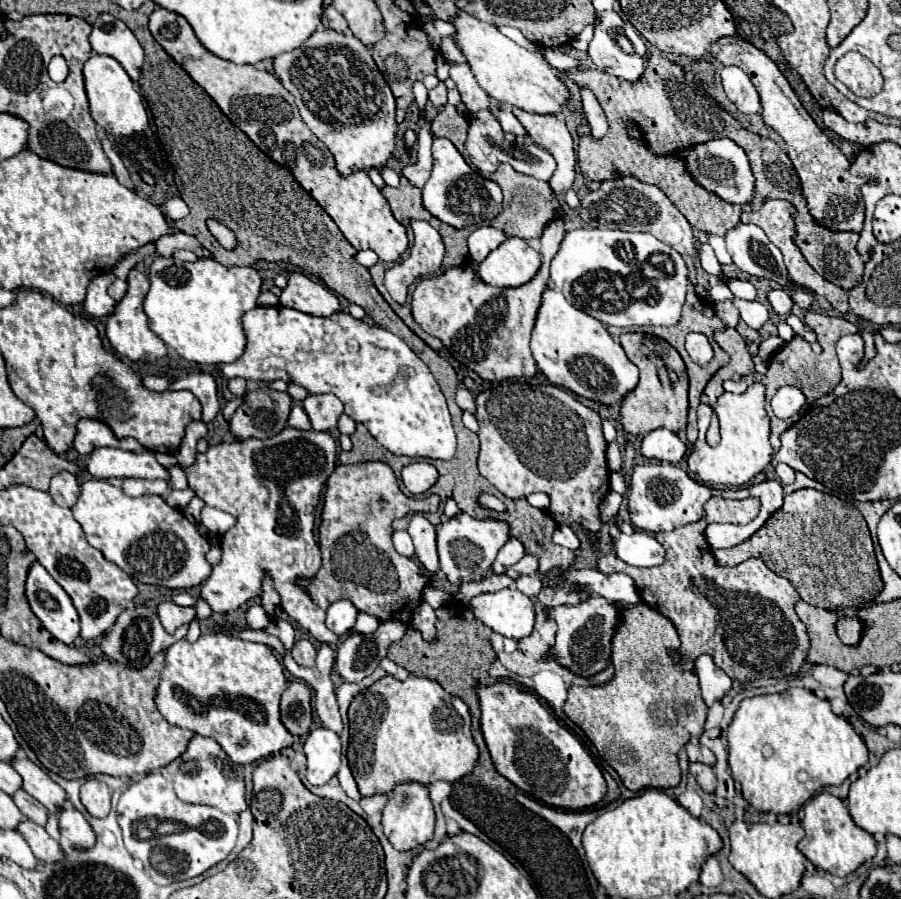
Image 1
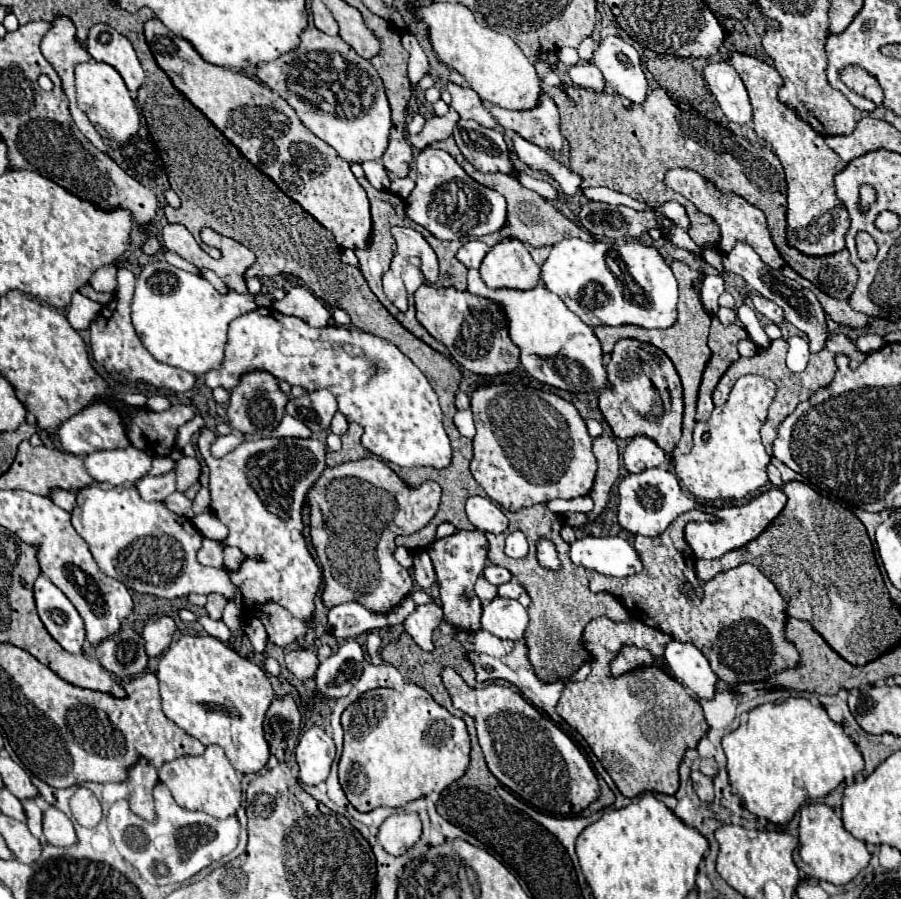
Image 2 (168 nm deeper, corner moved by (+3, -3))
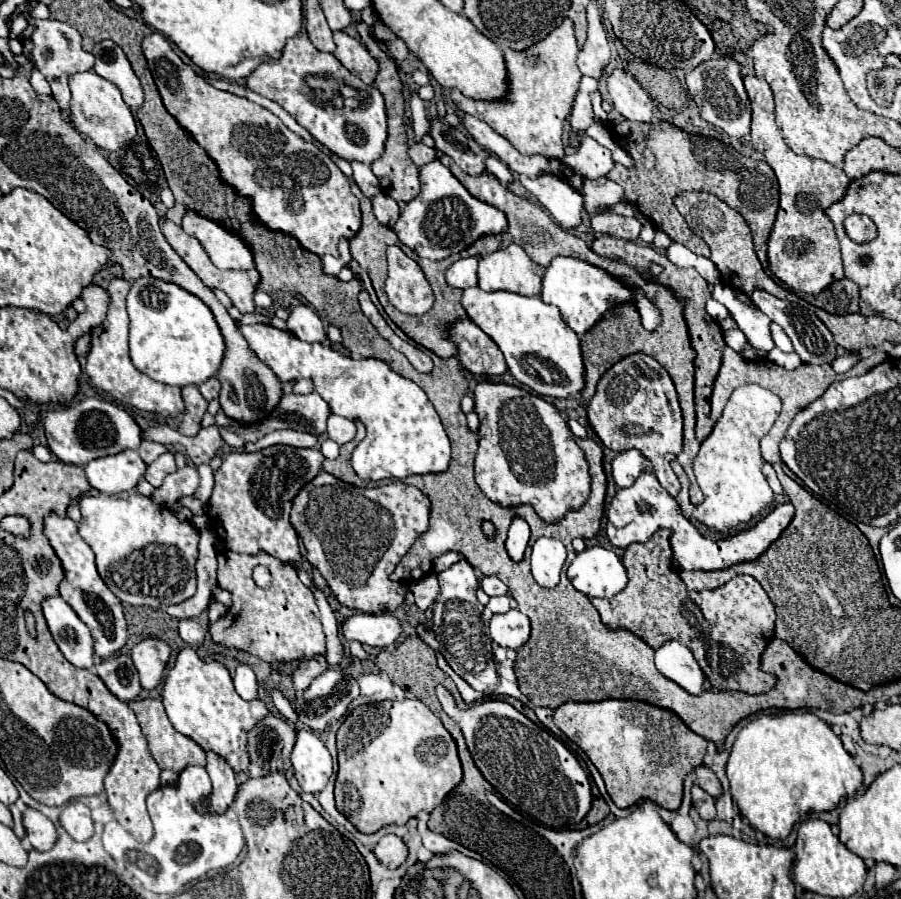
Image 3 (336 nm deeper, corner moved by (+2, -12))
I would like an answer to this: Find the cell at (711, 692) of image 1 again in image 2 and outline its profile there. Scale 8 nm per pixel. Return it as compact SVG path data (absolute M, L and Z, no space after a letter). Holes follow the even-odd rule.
M670 640L664 646L664 660L672 674L698 698L710 700L716 690L716 674L710 670L704 654L692 642Z

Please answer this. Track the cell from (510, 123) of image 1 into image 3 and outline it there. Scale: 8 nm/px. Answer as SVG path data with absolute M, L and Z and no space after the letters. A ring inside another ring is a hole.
M521 175L519 181L539 199L543 207L549 209L563 229L573 229L581 223L583 195L579 195L575 187L567 187L559 175L539 175L539 179L527 179L527 175Z

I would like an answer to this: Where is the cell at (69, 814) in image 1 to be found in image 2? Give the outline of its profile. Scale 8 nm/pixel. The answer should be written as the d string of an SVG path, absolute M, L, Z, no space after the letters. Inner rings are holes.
M54 806L42 812L42 834L52 846L72 846L76 842L72 820Z

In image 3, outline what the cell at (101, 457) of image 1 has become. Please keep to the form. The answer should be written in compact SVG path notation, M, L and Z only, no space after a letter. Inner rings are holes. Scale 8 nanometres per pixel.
M127 449L117 455L93 459L85 465L85 473L93 489L107 495L117 495L131 491L143 477L145 467L147 465L139 453Z

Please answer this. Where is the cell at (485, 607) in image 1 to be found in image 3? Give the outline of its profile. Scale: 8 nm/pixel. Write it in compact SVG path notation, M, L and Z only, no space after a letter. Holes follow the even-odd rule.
M509 609L507 613L493 615L491 625L489 625L489 637L497 645L509 647L515 651L527 643L529 631L531 631L531 627L529 627L527 615L523 615L517 609Z

